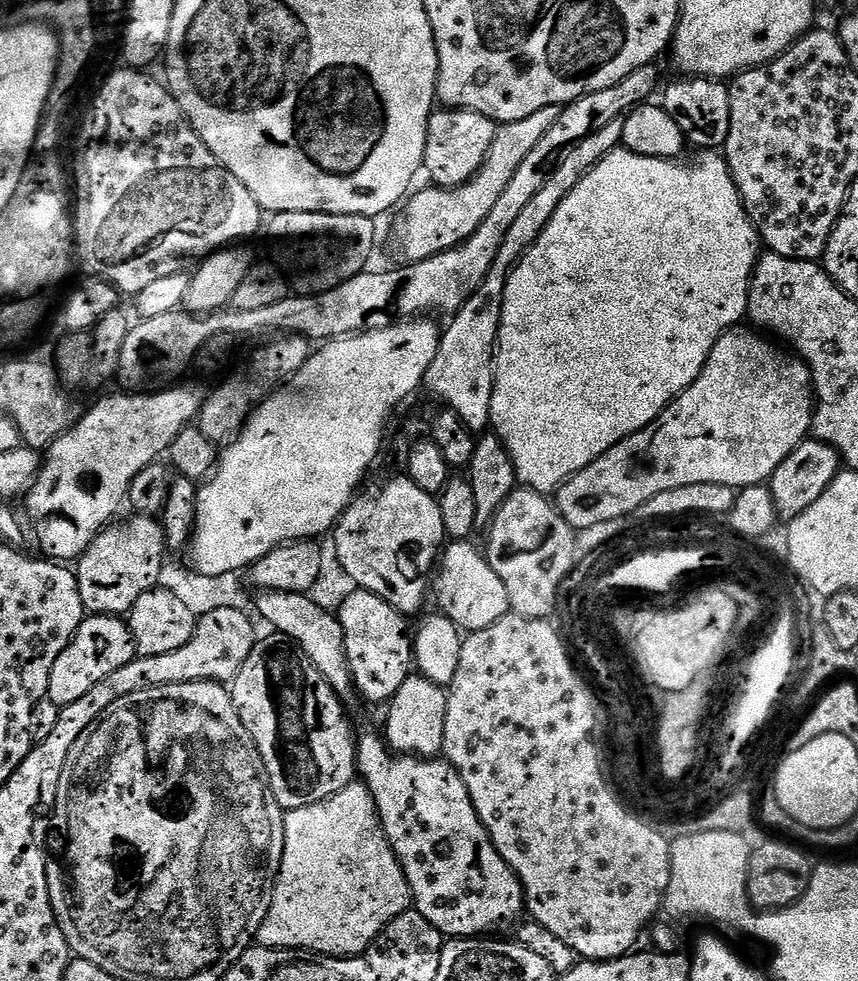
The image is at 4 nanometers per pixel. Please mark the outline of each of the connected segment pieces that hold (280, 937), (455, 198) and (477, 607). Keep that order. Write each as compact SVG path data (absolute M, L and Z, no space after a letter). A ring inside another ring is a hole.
M354 782L343 788L338 794L326 798L322 802L314 802L310 806L302 806L285 811L284 814L284 857L280 863L280 876L276 880L276 893L272 895L272 905L256 932L255 943L262 948L298 948L305 952L319 952L321 956L359 956L367 952L368 947L379 936L380 931L398 914L409 911L413 907L412 891L406 882L406 874L386 838L380 825L380 815L376 809L370 790L362 782Z
M559 104L546 106L538 110L538 114L530 114L530 118L499 125L496 129L494 146L490 146L490 154L480 168L479 174L462 186L457 188L427 186L428 188L422 189L421 192L413 191L399 209L400 217L396 220L396 240L404 251L403 259L408 262L425 260L438 255L439 252L449 252L451 248L456 248L461 242L472 237L478 226L482 226L486 214L494 210L498 198L502 198L502 190L510 186L510 180L514 178L518 166L522 166L526 154L530 154L530 150L538 146L542 134L546 134L546 130L550 130L550 126L558 122L560 109Z
M452 542L443 549L442 559L434 572L434 600L440 603L439 611L465 633L486 630L486 626L494 626L494 622L509 615L511 611L505 583L498 578L498 574L494 574L494 570L488 564L487 555L481 549L479 552L472 542Z

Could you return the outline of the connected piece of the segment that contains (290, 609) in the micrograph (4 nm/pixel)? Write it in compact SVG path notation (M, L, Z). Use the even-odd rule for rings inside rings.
M261 591L255 597L256 606L261 611L262 617L272 625L277 626L279 635L289 639L296 645L299 651L304 653L306 659L310 660L330 682L330 686L342 698L353 695L354 685L352 672L348 668L348 655L344 645L344 631L339 619L332 616L320 604L312 601L311 595L303 592L266 592Z

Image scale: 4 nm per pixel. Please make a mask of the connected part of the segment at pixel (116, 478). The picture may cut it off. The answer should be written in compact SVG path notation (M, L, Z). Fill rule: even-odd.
M169 386L163 390L154 392L130 392L127 394L119 394L120 396L104 396L92 409L85 411L77 420L76 425L68 432L64 432L59 436L53 444L48 445L42 456L40 465L40 473L36 475L36 480L32 484L32 489L26 493L26 501L28 500L28 516L32 519L32 524L36 527L36 540L40 543L40 548L45 557L53 562L72 562L88 549L90 542L99 532L104 531L109 524L113 523L116 511L120 507L125 507L128 499L128 488L134 482L134 478L138 478L138 474L142 474L142 470L146 470L146 466L157 463L167 453L168 448L174 442L174 438L178 438L178 434L182 434L182 430L189 427L199 417L200 406L202 403L201 393L196 393L192 388L176 388L180 386Z

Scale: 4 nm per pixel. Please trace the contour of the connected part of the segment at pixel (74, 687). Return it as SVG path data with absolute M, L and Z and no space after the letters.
M85 615L84 621L78 626L66 650L58 654L58 662L54 662L54 670L50 670L47 699L61 706L78 702L78 698L82 698L82 694L87 694L92 687L98 686L102 678L110 678L114 670L126 666L126 662L135 660L137 655L132 632L121 617Z

